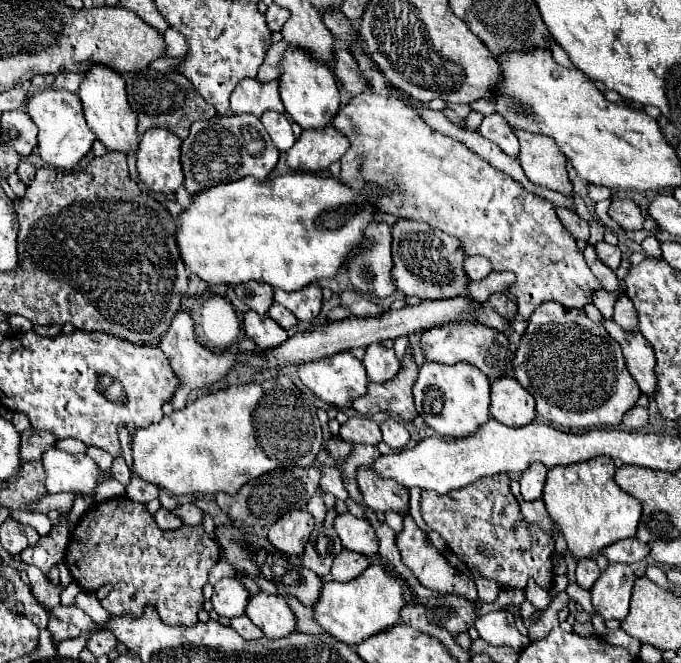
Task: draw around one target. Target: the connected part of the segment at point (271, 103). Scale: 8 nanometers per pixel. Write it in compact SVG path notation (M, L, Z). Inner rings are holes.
M242 80L230 96L230 110L234 114L254 114L258 118L266 110L284 112L284 106L278 96L278 82L274 80L262 84L260 80Z

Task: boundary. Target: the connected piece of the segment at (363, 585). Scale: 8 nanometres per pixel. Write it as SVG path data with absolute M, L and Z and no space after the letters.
M370 564L358 578L350 582L324 582L320 598L314 604L314 622L328 632L338 642L354 646L376 632L394 626L400 620L400 608L412 600L408 584L396 576L388 574L382 564Z

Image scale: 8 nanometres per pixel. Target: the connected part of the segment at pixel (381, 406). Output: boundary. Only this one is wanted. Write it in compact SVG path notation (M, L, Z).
M410 352L404 356L404 368L384 384L368 384L368 392L364 398L358 398L352 408L360 416L370 416L378 412L386 412L400 420L414 420L418 416L412 400L412 384L416 380L416 364L410 358Z

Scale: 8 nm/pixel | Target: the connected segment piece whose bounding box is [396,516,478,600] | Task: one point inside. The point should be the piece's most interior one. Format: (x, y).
(427, 564)

